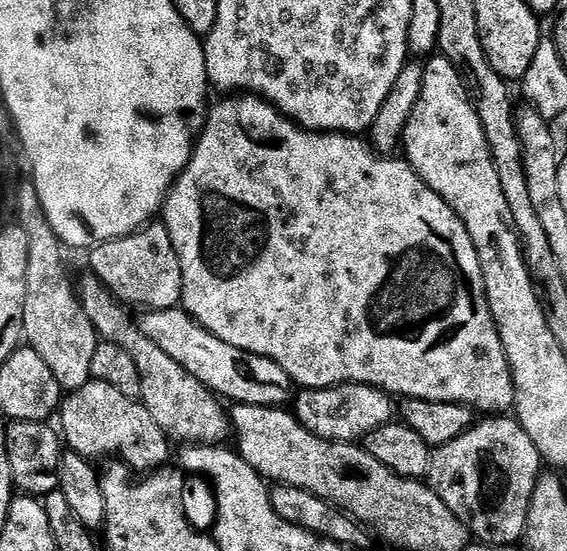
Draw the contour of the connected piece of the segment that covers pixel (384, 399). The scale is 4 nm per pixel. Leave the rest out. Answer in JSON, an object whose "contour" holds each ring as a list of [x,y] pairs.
{"contour":[[[369,383],[314,387],[301,390],[295,396],[294,414],[307,431],[314,433],[320,439],[331,443],[359,444],[374,430],[393,422],[394,399],[388,392],[380,387],[372,387]]]}

